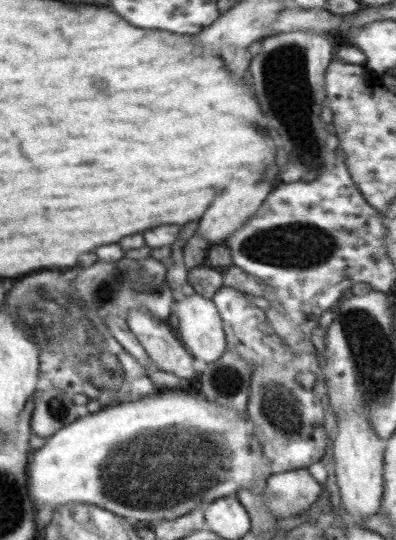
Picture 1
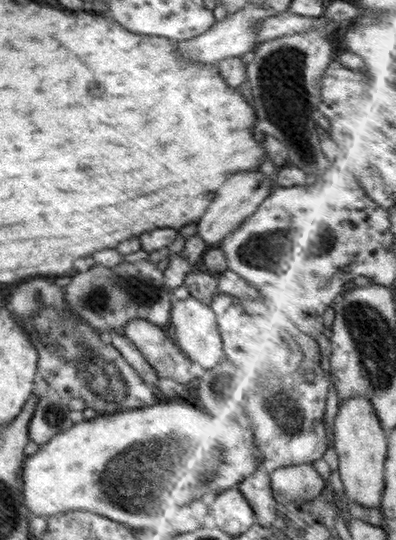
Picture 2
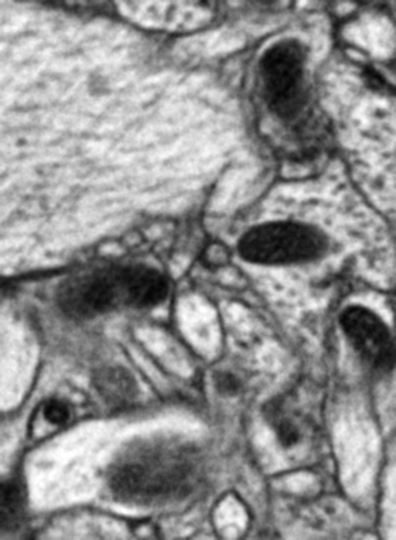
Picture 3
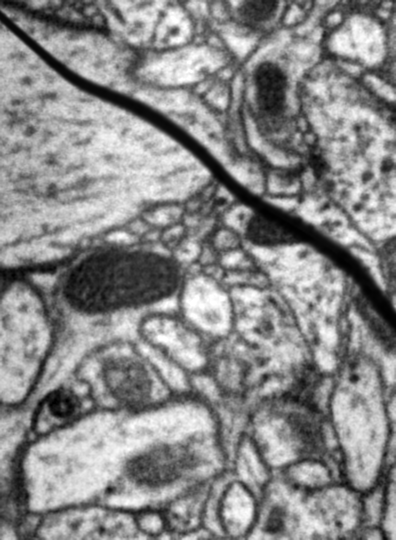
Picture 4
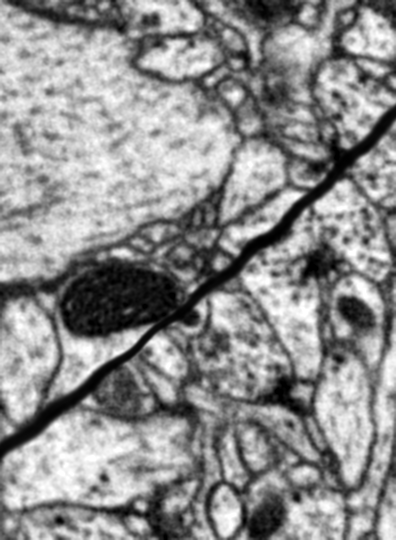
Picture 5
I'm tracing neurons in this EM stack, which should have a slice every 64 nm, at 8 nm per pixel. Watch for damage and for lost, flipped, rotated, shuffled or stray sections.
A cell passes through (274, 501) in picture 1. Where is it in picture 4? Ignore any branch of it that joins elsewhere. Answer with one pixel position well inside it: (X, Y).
(310, 475)

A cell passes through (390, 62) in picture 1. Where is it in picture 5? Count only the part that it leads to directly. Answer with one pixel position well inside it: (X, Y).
(374, 36)

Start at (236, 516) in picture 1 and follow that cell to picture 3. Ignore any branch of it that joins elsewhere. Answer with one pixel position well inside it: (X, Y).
(232, 522)

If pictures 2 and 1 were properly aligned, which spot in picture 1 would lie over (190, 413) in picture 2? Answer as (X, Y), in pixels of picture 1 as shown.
(192, 407)

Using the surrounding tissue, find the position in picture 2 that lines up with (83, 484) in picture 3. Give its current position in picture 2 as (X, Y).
(80, 489)

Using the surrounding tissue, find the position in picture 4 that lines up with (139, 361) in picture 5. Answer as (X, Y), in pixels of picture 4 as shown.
(155, 358)

